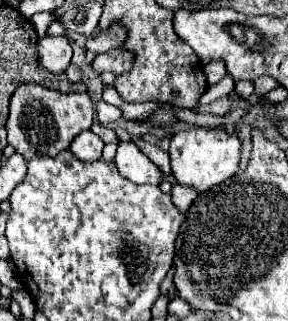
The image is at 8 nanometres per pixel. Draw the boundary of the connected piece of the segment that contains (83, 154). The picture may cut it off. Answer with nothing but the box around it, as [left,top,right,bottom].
[70,130,104,162]

